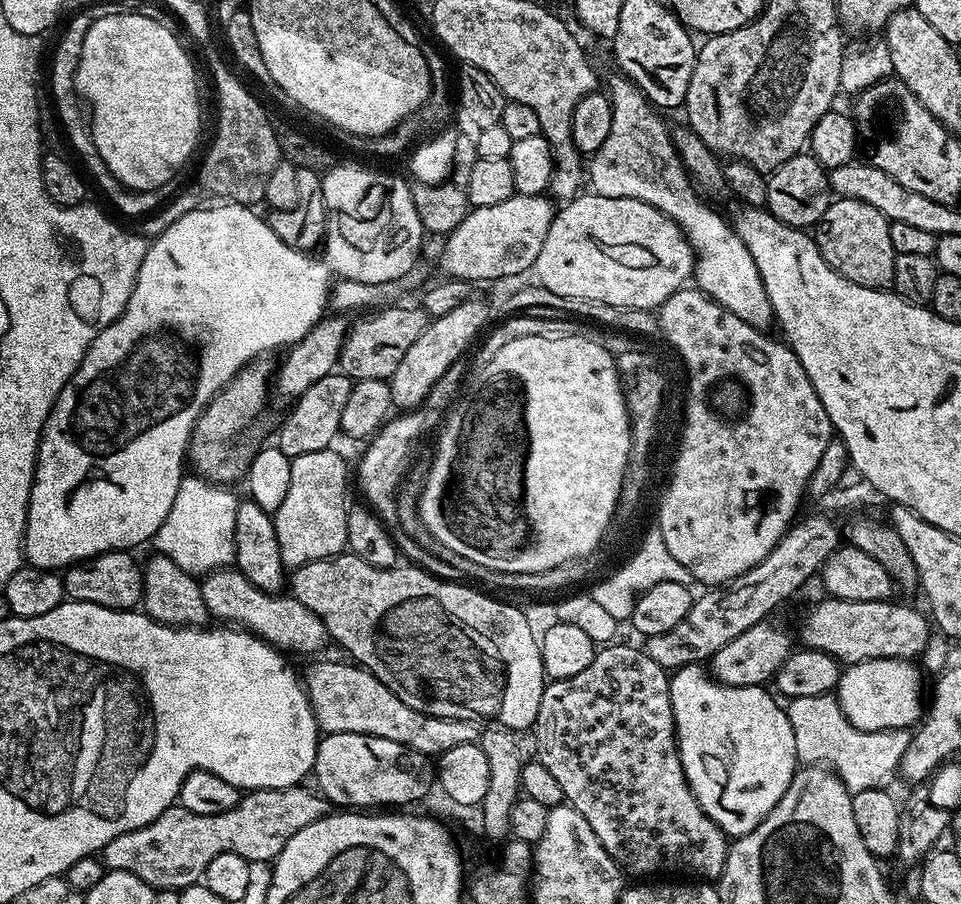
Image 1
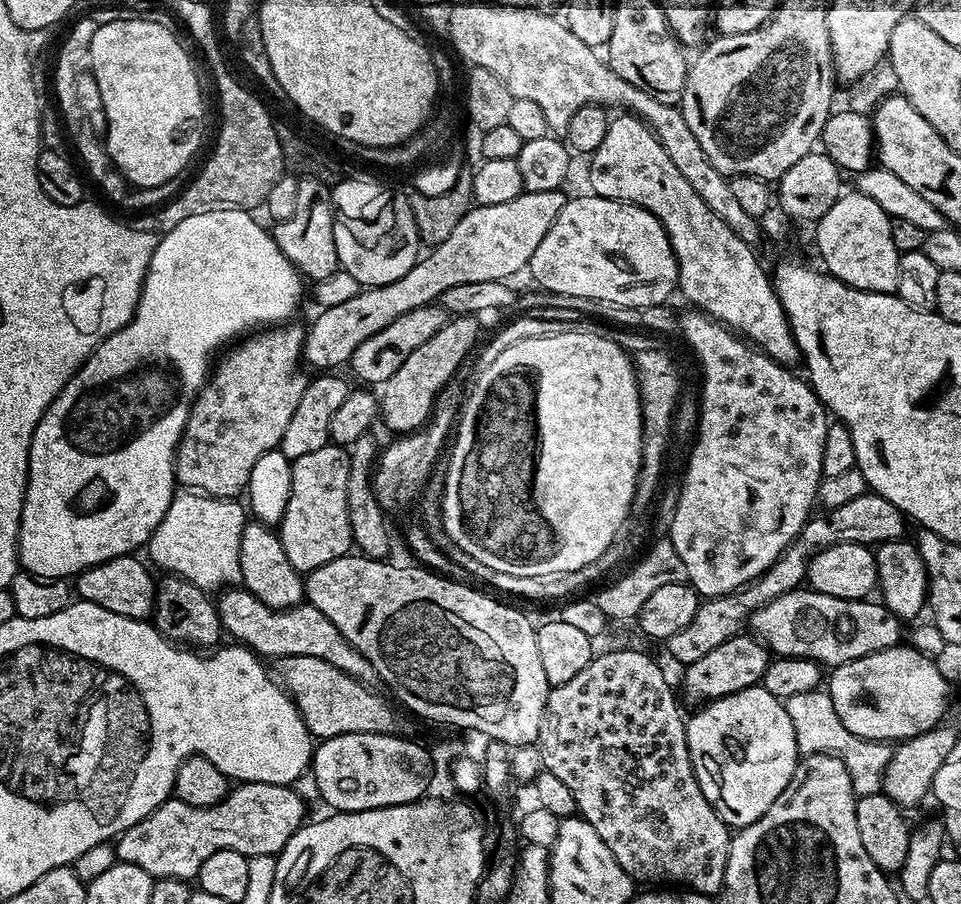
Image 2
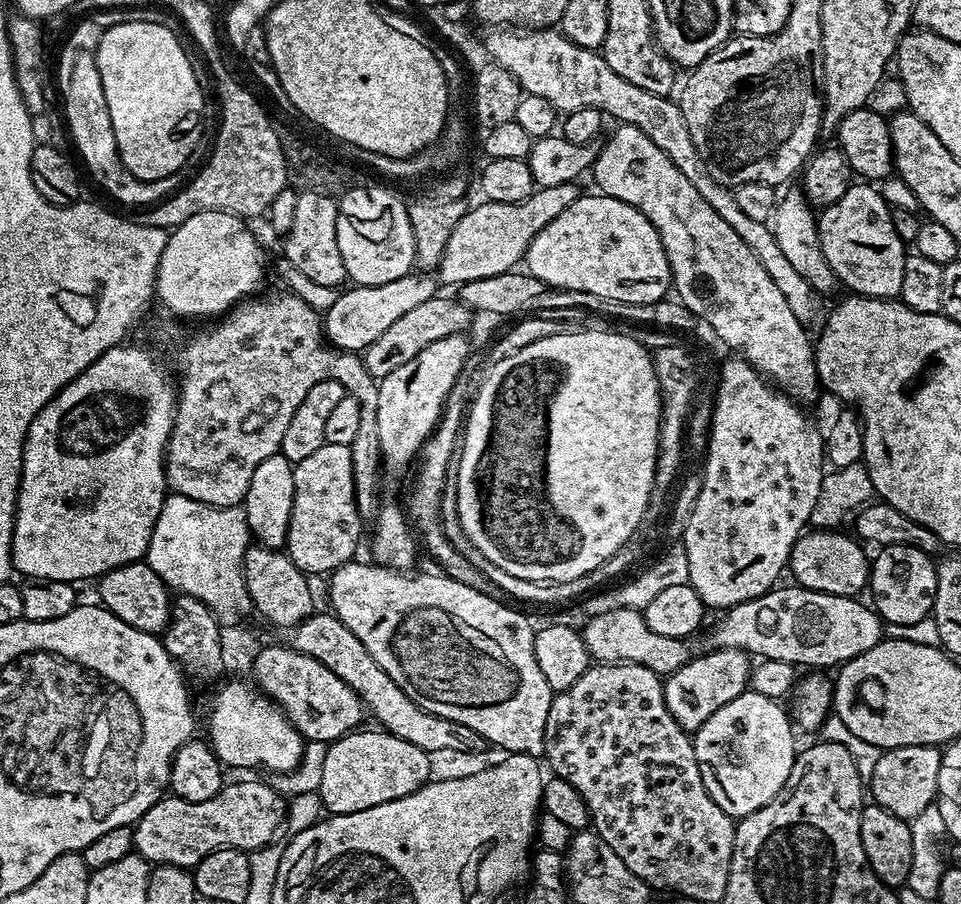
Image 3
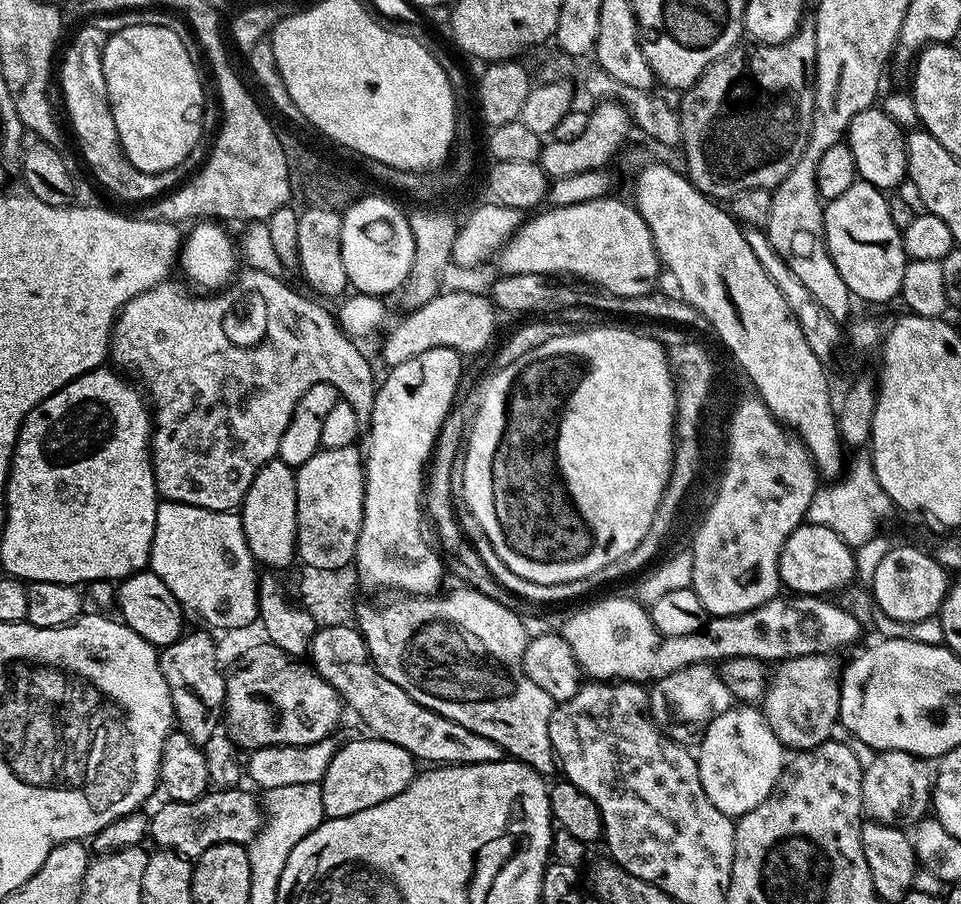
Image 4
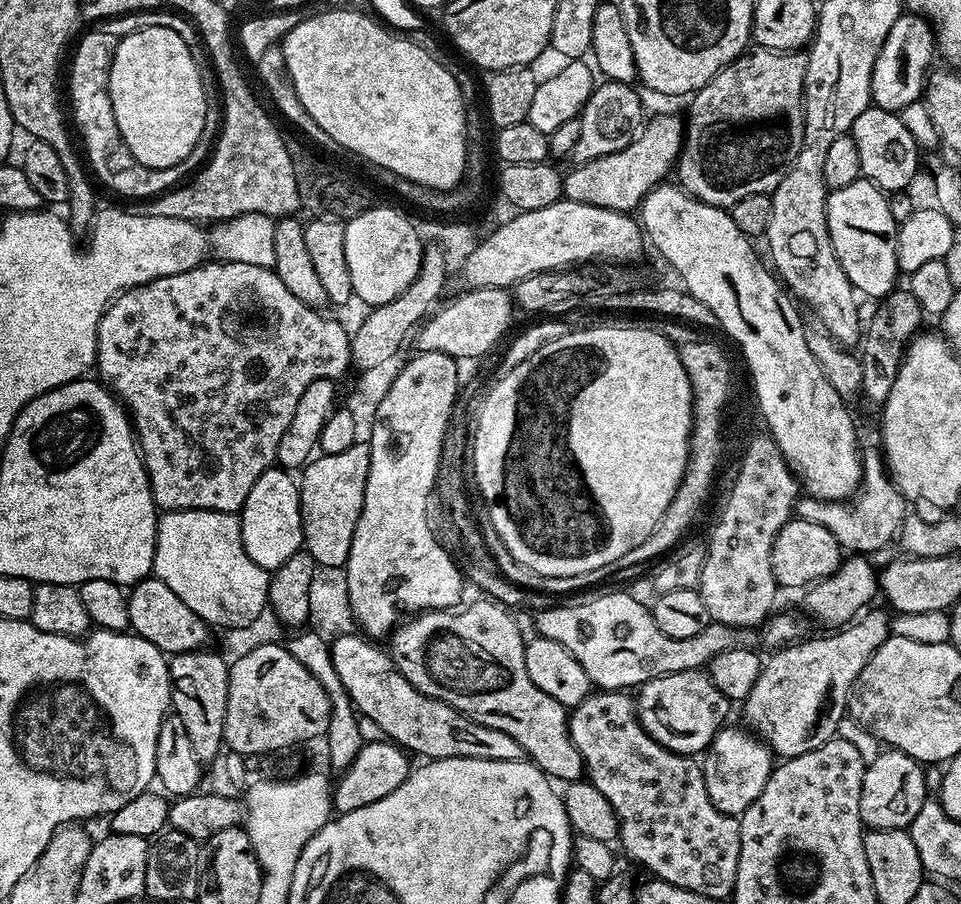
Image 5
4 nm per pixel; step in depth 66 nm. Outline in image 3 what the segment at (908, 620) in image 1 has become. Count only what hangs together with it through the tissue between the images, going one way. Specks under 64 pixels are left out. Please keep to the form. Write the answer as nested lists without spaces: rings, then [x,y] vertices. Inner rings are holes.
[[[791,587],[771,588],[758,598],[727,609],[721,615],[724,617],[699,637],[701,649],[713,652],[733,648],[753,658],[790,662],[804,670],[828,670],[824,668],[835,669],[885,639],[884,621],[875,607],[863,604],[863,599]]]

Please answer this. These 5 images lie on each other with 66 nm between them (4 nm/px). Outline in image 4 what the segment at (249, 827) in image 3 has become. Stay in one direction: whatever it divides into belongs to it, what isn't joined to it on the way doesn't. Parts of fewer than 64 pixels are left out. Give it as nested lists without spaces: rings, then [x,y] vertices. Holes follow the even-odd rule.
[[[244,786],[221,787],[221,792],[209,790],[194,802],[168,800],[150,816],[150,840],[153,845],[172,848],[184,856],[201,856],[215,844],[242,844],[248,846],[256,838],[262,825],[262,804]]]

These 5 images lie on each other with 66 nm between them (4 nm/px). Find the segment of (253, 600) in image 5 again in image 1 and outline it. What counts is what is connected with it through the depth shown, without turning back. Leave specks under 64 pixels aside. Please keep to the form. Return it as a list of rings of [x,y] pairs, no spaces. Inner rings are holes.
[[[195,474],[185,475],[174,498],[174,506],[170,506],[170,514],[166,514],[166,522],[162,522],[156,531],[155,551],[178,562],[182,570],[197,578],[216,568],[229,567],[236,559],[234,514],[238,512],[239,505],[238,496],[227,487],[211,484]]]

